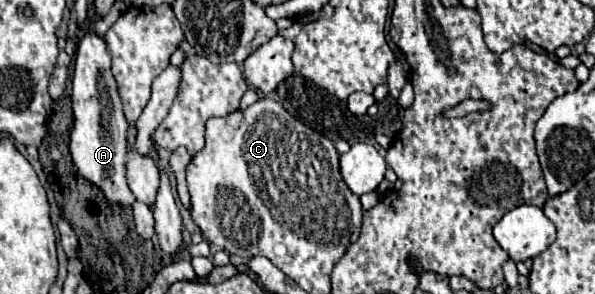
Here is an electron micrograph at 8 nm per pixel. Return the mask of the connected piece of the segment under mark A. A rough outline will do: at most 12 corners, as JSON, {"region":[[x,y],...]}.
{"region":[[104,39],[78,43],[70,155],[132,205],[128,129]]}

